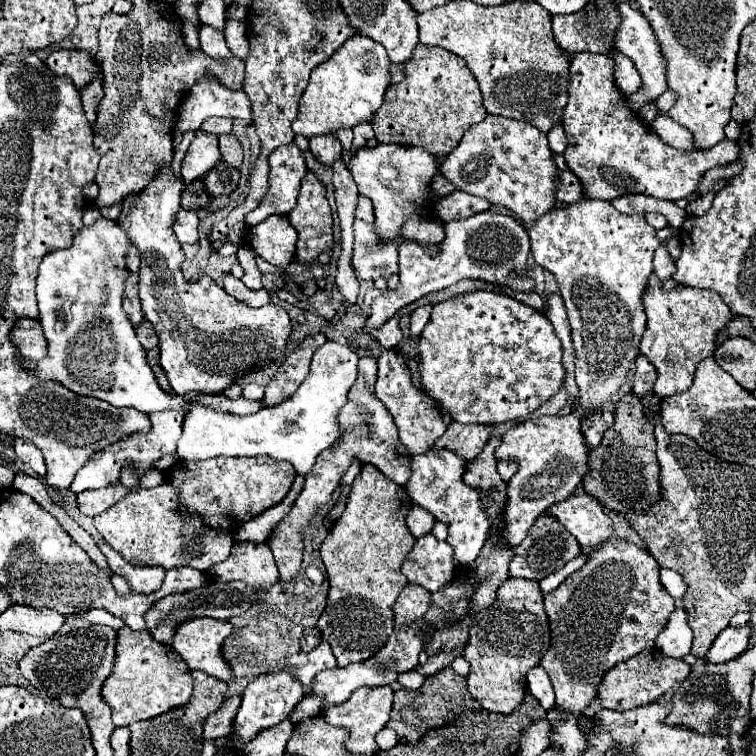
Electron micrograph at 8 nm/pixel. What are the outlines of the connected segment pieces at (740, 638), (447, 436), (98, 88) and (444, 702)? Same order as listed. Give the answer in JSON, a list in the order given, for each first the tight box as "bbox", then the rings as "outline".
[{"bbox":[706,624,754,664],"outline":[[[744,624],[738,628],[732,628],[732,626],[724,628],[718,634],[718,638],[714,640],[712,648],[708,650],[708,656],[706,656],[708,662],[720,664],[720,662],[728,662],[732,658],[738,658],[748,648],[752,630],[754,630],[752,624]]]},{"bbox":[432,420,494,460],"outline":[[[450,420],[448,430],[444,432],[444,436],[438,438],[438,442],[434,442],[432,448],[436,448],[436,450],[444,448],[444,450],[458,454],[464,460],[472,460],[478,456],[478,452],[482,452],[492,430],[494,430],[494,426],[478,426],[478,424],[462,426],[458,422]]]},{"bbox":[80,78,102,124],"outline":[[[94,78],[94,82],[86,84],[86,86],[80,90],[80,96],[82,96],[84,114],[86,114],[88,122],[94,124],[94,120],[96,120],[96,106],[98,106],[98,102],[102,100],[102,82],[100,82],[98,78]]]},{"bbox":[388,666,480,744],"outline":[[[450,666],[436,672],[434,676],[426,676],[424,684],[418,690],[398,690],[394,692],[394,706],[388,720],[388,728],[392,728],[398,734],[398,740],[402,744],[416,744],[426,730],[440,728],[450,724],[458,714],[462,714],[466,708],[480,708],[480,704],[468,694],[466,676],[456,674]]]}]

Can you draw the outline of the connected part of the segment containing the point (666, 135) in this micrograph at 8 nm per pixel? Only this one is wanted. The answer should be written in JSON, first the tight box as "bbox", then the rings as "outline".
{"bbox":[652,114,694,150],"outline":[[[664,114],[656,116],[654,122],[652,122],[652,128],[656,130],[656,134],[666,144],[670,144],[670,146],[674,146],[678,150],[694,150],[694,146],[692,146],[692,134],[686,128],[678,126],[674,120],[670,120],[668,116],[664,116]]]}

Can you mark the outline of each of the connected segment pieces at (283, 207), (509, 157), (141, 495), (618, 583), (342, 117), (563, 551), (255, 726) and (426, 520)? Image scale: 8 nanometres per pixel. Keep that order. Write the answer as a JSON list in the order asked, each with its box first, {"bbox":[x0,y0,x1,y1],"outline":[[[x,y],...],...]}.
[{"bbox":[246,142,306,224],"outline":[[[292,142],[270,154],[270,188],[262,204],[246,216],[246,224],[258,224],[272,214],[288,214],[294,208],[300,180],[306,176],[306,164],[300,148]]]},{"bbox":[440,114,558,226],"outline":[[[488,114],[480,124],[466,130],[456,150],[444,160],[440,172],[456,186],[456,190],[482,196],[494,206],[510,208],[520,216],[524,226],[536,222],[556,204],[554,192],[558,168],[552,162],[546,134],[524,120]]]},{"bbox":[92,484,234,570],"outline":[[[160,484],[150,490],[138,488],[138,490],[132,490],[128,496],[124,496],[114,506],[110,506],[106,512],[98,514],[92,522],[94,522],[96,530],[100,532],[100,536],[134,566],[162,566],[166,570],[176,568],[176,566],[190,566],[190,568],[198,568],[198,570],[208,570],[210,566],[226,560],[230,556],[230,548],[234,544],[232,534],[230,532],[214,534],[214,530],[210,530],[208,526],[202,526],[202,522],[198,518],[174,514],[174,512],[180,512],[176,508],[178,506],[176,496],[178,496],[178,492],[170,484]]]},{"bbox":[540,538,674,712],"outline":[[[610,538],[606,542],[602,542],[598,548],[594,548],[590,554],[588,554],[588,562],[576,570],[574,574],[570,574],[556,590],[544,594],[544,610],[548,614],[548,620],[550,620],[550,630],[552,630],[552,640],[550,640],[550,648],[546,652],[546,656],[540,660],[540,666],[548,672],[550,680],[552,680],[552,686],[554,686],[554,692],[556,692],[556,704],[568,712],[582,712],[594,698],[596,698],[596,688],[598,688],[598,682],[602,680],[602,676],[618,662],[626,662],[630,660],[632,656],[636,656],[638,652],[642,650],[648,650],[654,646],[654,640],[656,636],[662,632],[662,628],[666,626],[670,614],[674,612],[674,598],[664,590],[664,586],[660,584],[660,566],[658,562],[654,560],[654,556],[644,550],[644,548],[638,548],[636,544],[628,542],[628,540],[620,540],[620,538]]]},{"bbox":[292,34,388,136],"outline":[[[356,34],[340,46],[326,62],[312,70],[310,82],[300,98],[300,114],[292,122],[294,134],[318,136],[340,128],[354,128],[358,122],[368,122],[384,102],[388,90],[388,54],[382,44]]]},{"bbox":[510,516,580,580],"outline":[[[540,516],[534,522],[534,526],[530,526],[528,536],[514,548],[514,556],[510,560],[510,576],[542,580],[544,576],[560,570],[568,560],[576,558],[578,554],[580,554],[578,540],[570,532],[566,532],[552,516]]]},{"bbox":[232,672,304,752],"outline":[[[272,672],[272,674],[264,674],[264,676],[258,676],[256,680],[252,680],[242,694],[242,704],[234,718],[234,732],[232,732],[234,748],[242,752],[246,748],[246,744],[250,740],[254,740],[254,736],[260,730],[268,730],[268,728],[280,724],[282,720],[286,720],[290,716],[290,712],[294,710],[294,706],[302,700],[302,696],[304,696],[304,688],[296,682],[296,678],[292,678],[286,672]]]},{"bbox":[406,506,436,538],"outline":[[[412,506],[412,510],[406,516],[406,524],[408,524],[410,532],[414,534],[414,538],[428,534],[432,530],[434,522],[436,522],[436,518],[432,514],[428,514],[428,510],[418,508],[418,506]]]}]

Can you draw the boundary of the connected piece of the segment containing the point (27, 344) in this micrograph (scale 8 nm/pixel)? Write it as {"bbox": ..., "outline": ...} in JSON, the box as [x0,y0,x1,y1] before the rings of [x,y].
{"bbox":[10,318,46,360],"outline":[[[20,318],[10,332],[10,340],[16,344],[18,352],[26,358],[40,360],[46,354],[46,338],[38,320]]]}

